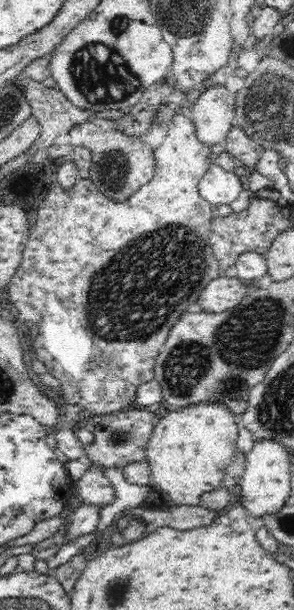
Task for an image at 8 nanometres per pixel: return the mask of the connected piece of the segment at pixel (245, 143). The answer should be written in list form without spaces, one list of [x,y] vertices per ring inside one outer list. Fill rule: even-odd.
[[[235,125],[229,130],[224,139],[226,151],[233,157],[241,160],[242,165],[248,171],[255,171],[255,166],[259,158],[265,151],[262,145],[251,139],[241,128]]]

